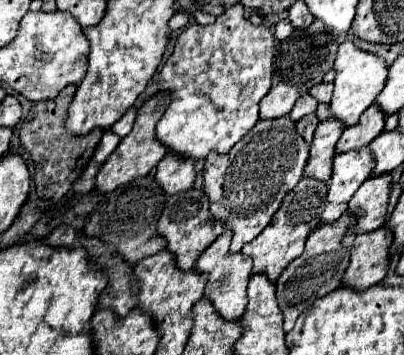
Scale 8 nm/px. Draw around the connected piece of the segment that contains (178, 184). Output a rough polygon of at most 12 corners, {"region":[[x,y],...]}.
{"region":[[167,154],[155,178],[167,194],[189,190],[195,162]]}

